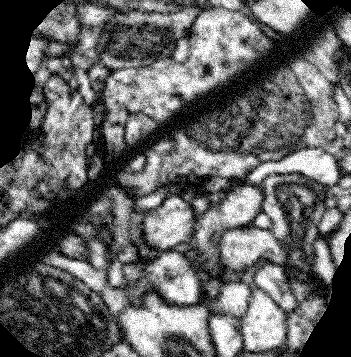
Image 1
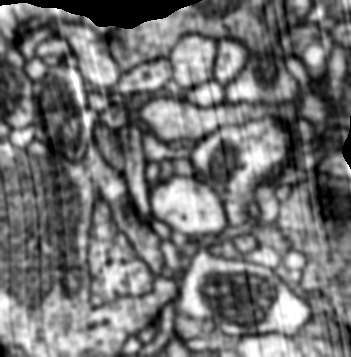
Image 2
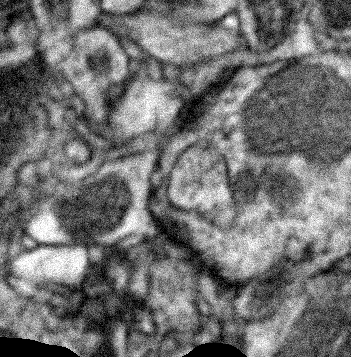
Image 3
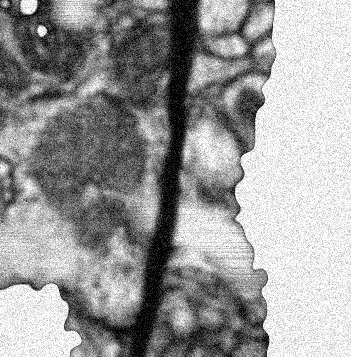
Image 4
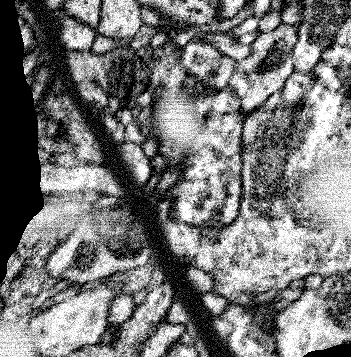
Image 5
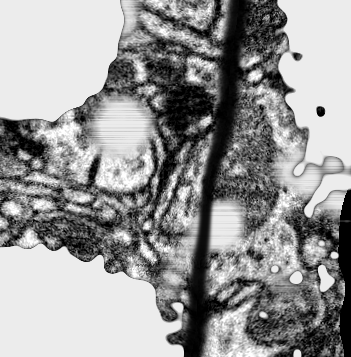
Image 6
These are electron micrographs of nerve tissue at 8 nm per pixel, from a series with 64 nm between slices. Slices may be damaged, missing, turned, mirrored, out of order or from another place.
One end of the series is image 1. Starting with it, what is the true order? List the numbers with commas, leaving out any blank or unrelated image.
1, 3, 4, 2, 6, 5

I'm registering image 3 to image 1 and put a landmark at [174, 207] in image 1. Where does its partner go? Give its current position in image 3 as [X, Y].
[172, 101]

